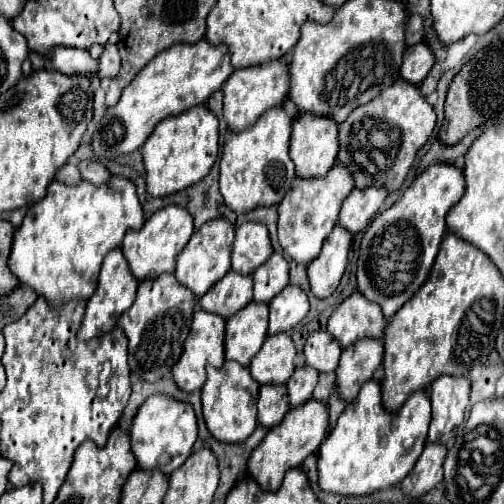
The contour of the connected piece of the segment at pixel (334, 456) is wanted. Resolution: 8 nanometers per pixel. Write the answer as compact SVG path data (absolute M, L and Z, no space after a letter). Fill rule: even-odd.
M368 380L354 402L350 402L344 412L338 418L336 428L326 436L326 440L320 446L318 452L318 484L324 492L338 494L338 496L366 496L376 490L386 490L398 482L402 482L408 472L414 468L418 456L422 454L422 448L426 444L426 432L430 422L430 402L424 392L416 392L410 396L410 400L398 410L396 416L390 416L380 400L380 386L376 380Z

